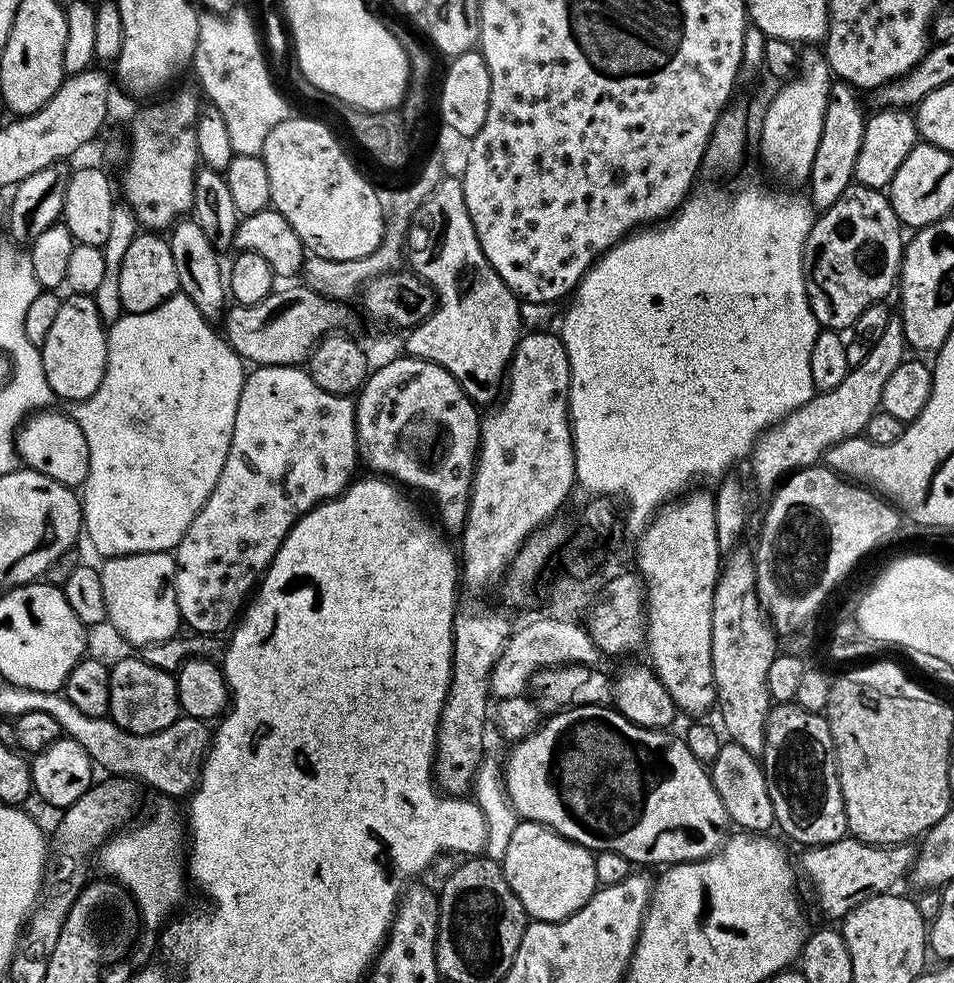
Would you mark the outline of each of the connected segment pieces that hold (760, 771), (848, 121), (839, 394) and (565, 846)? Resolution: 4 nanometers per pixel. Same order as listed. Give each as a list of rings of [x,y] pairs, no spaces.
[[[721,743],[718,758],[714,758],[711,762],[710,775],[714,790],[718,790],[718,798],[722,798],[722,806],[726,806],[729,821],[737,829],[749,834],[768,834],[773,831],[776,823],[774,806],[770,802],[770,794],[766,790],[764,769],[757,757],[742,750],[742,746],[737,744]]]
[[[833,83],[828,95],[826,118],[822,122],[822,138],[818,142],[814,166],[806,181],[807,199],[817,213],[834,206],[834,202],[838,202],[839,196],[842,195],[842,190],[846,190],[854,183],[854,162],[857,161],[858,150],[861,149],[865,119],[866,108],[862,103],[861,93],[851,84]]]
[[[889,319],[882,338],[871,341],[862,364],[849,368],[846,378],[842,378],[839,386],[834,386],[834,390],[816,392],[802,406],[798,406],[798,410],[794,410],[789,416],[783,416],[776,424],[771,424],[756,439],[756,445],[752,447],[750,453],[750,461],[752,460],[752,476],[756,479],[757,486],[768,488],[767,490],[775,489],[776,485],[789,474],[797,472],[800,468],[813,467],[824,453],[829,452],[838,442],[857,439],[863,433],[866,422],[870,422],[870,418],[880,408],[882,389],[886,386],[890,374],[898,370],[898,366],[905,358],[904,326],[899,319]]]
[[[532,820],[517,823],[514,834],[510,834],[510,846],[506,846],[506,854],[502,867],[506,874],[506,882],[510,882],[510,890],[518,894],[518,902],[527,910],[533,921],[564,920],[570,914],[577,912],[596,893],[598,887],[594,874],[595,855],[581,844],[559,836],[553,828],[545,824],[535,824]]]

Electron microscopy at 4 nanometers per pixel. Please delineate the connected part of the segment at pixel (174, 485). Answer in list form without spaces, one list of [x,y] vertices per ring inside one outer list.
[[[179,291],[154,306],[154,310],[121,315],[107,329],[106,374],[102,374],[102,386],[98,386],[98,390],[94,390],[88,400],[79,401],[77,408],[80,409],[74,412],[76,425],[82,430],[86,446],[90,450],[90,470],[82,485],[82,532],[85,537],[88,535],[93,550],[100,558],[172,552],[182,542],[186,530],[190,530],[190,522],[194,522],[198,510],[202,510],[214,486],[218,486],[218,474],[222,474],[222,466],[226,466],[226,454],[230,450],[230,438],[234,434],[234,414],[238,414],[238,398],[242,394],[246,364],[223,335],[212,328],[215,327],[201,314],[198,306],[194,306],[194,302],[190,302],[190,298]]]

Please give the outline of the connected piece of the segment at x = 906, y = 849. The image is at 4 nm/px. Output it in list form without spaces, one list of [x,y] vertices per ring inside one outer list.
[[[855,838],[823,844],[817,848],[805,847],[798,860],[798,868],[816,891],[816,900],[828,916],[843,918],[871,896],[891,893],[900,879],[909,875],[916,859],[917,849],[911,843],[877,846],[863,844]]]

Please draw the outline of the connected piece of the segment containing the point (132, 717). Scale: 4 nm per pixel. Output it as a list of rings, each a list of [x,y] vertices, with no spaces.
[[[139,655],[128,656],[111,665],[108,716],[122,726],[122,730],[130,734],[154,734],[158,730],[166,730],[166,726],[180,719],[181,715],[178,686],[173,673],[150,666],[150,662]]]

